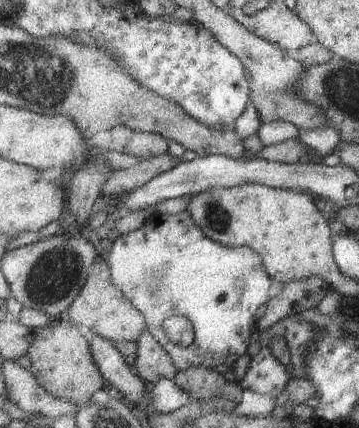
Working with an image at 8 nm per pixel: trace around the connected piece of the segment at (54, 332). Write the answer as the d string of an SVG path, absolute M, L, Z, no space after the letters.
M63 320L55 321L38 333L37 341L29 350L29 357L33 375L53 397L84 406L91 402L97 391L107 388L106 379L93 357L91 343L76 326Z

